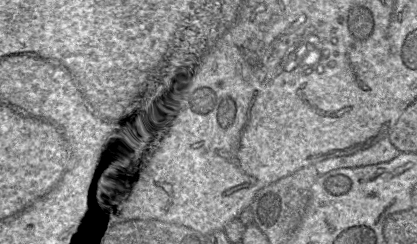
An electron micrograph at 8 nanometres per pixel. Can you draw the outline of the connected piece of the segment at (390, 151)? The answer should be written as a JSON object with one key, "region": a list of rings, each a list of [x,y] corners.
{"region":[[[388,136],[373,146],[351,155],[337,156],[316,163],[320,175],[338,168],[352,168],[388,162],[401,152],[391,143]]]}

